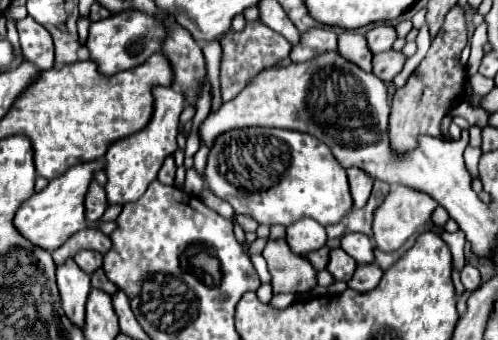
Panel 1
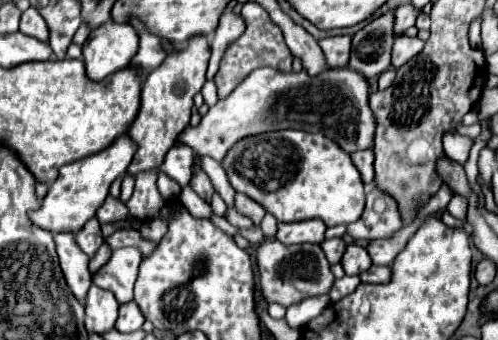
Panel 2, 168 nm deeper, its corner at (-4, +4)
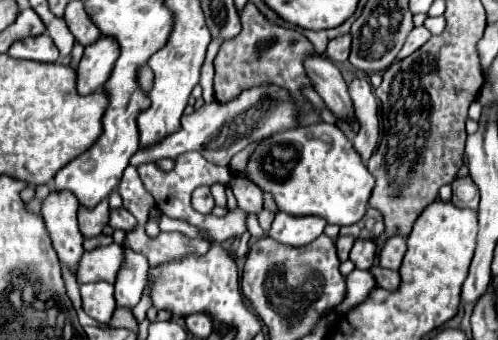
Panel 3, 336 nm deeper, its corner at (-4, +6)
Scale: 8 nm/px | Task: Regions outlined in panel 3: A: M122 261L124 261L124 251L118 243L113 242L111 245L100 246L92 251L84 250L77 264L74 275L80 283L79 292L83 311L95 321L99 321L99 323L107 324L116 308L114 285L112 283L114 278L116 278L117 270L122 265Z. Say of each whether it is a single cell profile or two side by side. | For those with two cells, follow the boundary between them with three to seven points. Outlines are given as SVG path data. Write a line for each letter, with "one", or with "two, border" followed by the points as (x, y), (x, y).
A: two, border (80, 284), (96, 280), (105, 280), (111, 284)

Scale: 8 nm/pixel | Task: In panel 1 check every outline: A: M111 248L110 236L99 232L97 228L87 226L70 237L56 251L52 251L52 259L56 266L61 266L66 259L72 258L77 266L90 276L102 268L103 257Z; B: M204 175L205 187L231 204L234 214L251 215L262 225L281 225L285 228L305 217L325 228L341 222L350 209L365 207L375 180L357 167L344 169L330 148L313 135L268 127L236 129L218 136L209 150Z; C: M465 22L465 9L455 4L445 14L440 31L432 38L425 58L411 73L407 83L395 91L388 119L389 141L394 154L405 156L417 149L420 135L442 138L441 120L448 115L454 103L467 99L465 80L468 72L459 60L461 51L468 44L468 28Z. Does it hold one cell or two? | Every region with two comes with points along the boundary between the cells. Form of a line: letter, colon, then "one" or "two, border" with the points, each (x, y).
A: two, border (104, 255), (96, 250), (87, 248), (81, 249), (72, 258)
B: two, border (346, 169), (345, 172), (353, 207)
C: one

